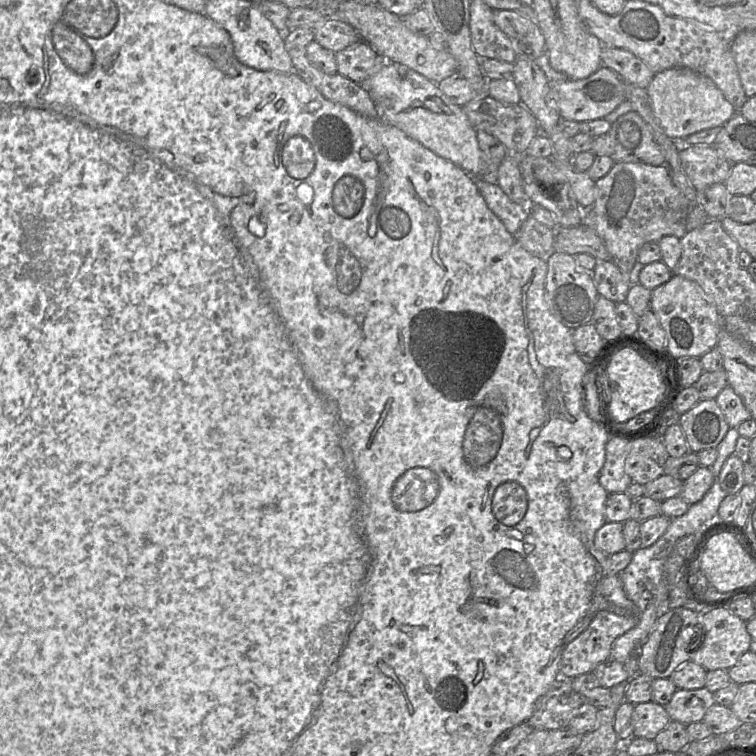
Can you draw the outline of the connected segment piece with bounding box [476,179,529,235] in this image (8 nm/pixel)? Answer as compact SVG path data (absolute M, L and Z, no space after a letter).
M476 179L487 207L502 221L506 230L516 235L529 216L528 206L511 201L497 183Z

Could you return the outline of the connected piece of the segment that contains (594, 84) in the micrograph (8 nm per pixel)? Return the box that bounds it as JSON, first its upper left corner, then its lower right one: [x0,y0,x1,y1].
[550,66,626,122]

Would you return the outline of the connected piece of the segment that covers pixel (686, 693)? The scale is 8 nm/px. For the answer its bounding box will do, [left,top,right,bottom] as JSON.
[665,687,714,725]

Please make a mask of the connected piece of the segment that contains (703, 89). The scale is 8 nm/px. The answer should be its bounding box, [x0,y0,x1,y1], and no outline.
[647,68,736,141]

